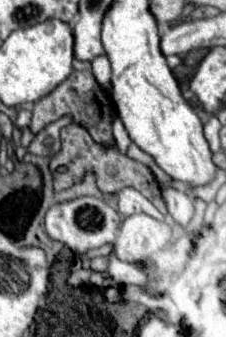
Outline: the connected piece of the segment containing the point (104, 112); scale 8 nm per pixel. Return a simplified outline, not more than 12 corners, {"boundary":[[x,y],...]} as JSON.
{"boundary":[[74,59],[73,73],[33,107],[39,133],[73,115],[97,143],[113,145],[113,101]]}

